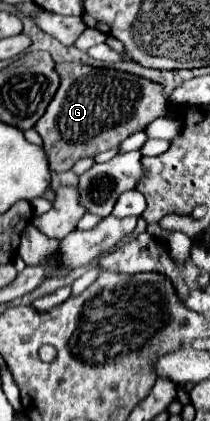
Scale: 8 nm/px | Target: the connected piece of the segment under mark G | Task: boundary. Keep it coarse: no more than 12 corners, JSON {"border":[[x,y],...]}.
{"border":[[60,63],[36,123],[50,171],[172,109],[160,83]]}

